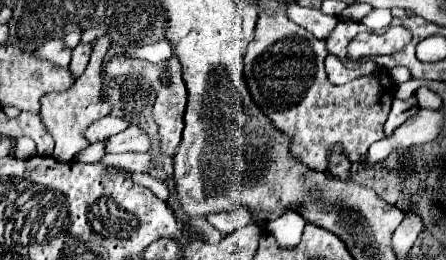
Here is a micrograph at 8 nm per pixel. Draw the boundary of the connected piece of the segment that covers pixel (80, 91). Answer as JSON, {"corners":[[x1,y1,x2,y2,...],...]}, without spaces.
{"corners":[[109,36,95,38,93,40,93,54,89,58,89,66,85,68,83,76,79,76,69,90,51,92,51,94,45,94,41,98,41,120,55,142,52,155,60,162,70,162,77,153,90,145,84,137,85,130,93,120,107,116,111,110,111,106,101,102,101,98,99,98,101,80,103,80,101,64,103,64,103,56,105,56,107,48,109,48]]}

